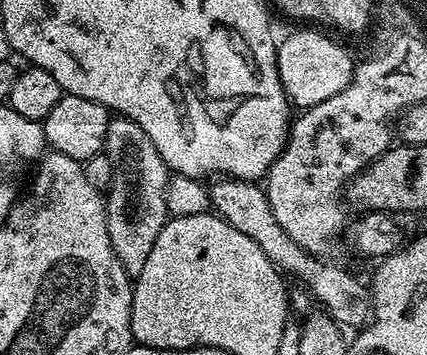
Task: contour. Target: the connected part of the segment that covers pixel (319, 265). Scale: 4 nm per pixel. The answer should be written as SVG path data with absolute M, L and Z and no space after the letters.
M223 177L213 181L208 189L211 207L217 212L217 215L236 227L236 230L247 235L248 238L252 238L280 272L287 277L294 276L304 283L301 285L307 288L317 303L320 301L324 304L323 309L338 325L344 328L350 326L354 328L353 330L366 326L373 313L369 287L342 267L328 262L327 259L312 255L298 243L293 242L292 238L285 233L284 228L276 221L275 215L272 214L271 204L261 185L253 181Z

